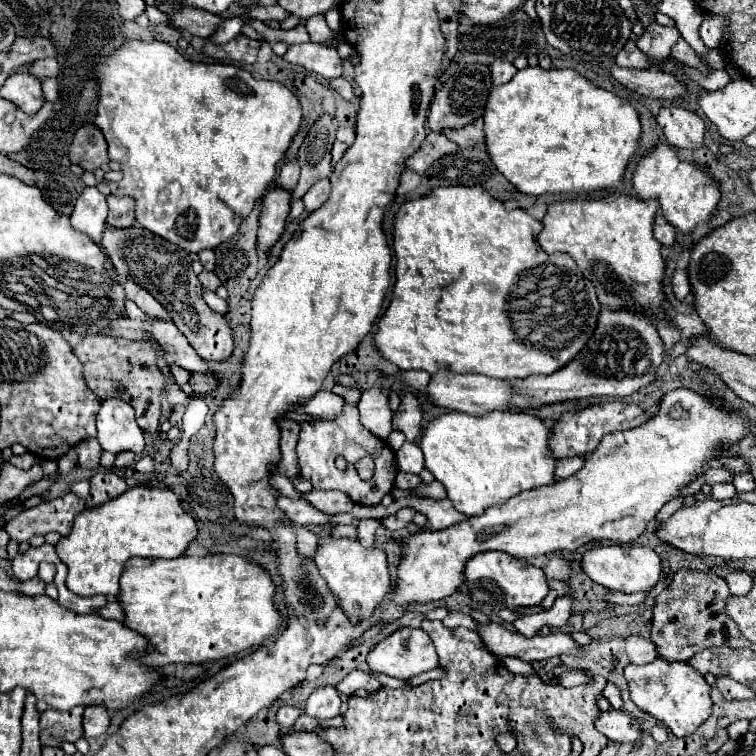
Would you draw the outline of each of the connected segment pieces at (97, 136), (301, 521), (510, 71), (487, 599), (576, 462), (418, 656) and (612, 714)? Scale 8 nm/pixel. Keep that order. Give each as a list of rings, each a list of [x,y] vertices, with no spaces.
[[[84,124],[76,130],[70,146],[70,162],[78,164],[86,172],[94,172],[100,166],[108,164],[108,148],[102,130],[96,124]]]
[[[278,498],[278,508],[292,520],[292,524],[308,526],[308,524],[328,524],[328,514],[312,508],[306,500],[296,498]]]
[[[496,60],[492,66],[492,82],[496,86],[502,86],[502,84],[508,84],[512,80],[512,76],[516,74],[516,68],[512,62],[502,62],[502,60]]]
[[[480,552],[474,554],[464,568],[464,586],[470,592],[474,602],[492,604],[494,608],[516,608],[516,606],[534,606],[544,600],[548,594],[548,582],[540,568],[526,564],[506,552]]]
[[[572,456],[572,458],[562,458],[556,464],[556,478],[568,478],[574,472],[578,472],[584,466],[586,456]]]
[[[400,628],[396,632],[392,632],[390,636],[386,636],[382,642],[378,642],[372,652],[368,654],[366,658],[368,666],[378,672],[378,674],[386,674],[386,676],[392,676],[392,678],[414,678],[418,674],[424,674],[432,668],[438,666],[438,654],[436,654],[436,648],[430,640],[430,636],[424,632],[424,630],[412,630],[412,628]]]
[[[610,710],[610,712],[602,712],[600,720],[596,720],[596,728],[612,742],[636,742],[642,738],[642,728],[630,720],[628,714],[618,712],[618,710]]]

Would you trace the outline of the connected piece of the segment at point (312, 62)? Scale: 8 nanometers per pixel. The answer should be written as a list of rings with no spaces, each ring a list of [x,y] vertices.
[[[314,42],[294,44],[294,46],[288,46],[284,60],[290,64],[304,66],[306,70],[316,72],[326,80],[342,76],[342,58],[338,56],[334,46],[314,44]]]

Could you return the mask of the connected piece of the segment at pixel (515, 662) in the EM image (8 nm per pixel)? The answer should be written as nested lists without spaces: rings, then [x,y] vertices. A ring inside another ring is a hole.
[[[504,657],[501,659],[502,663],[513,674],[533,675],[536,674],[535,669],[530,663],[524,662],[516,657]]]

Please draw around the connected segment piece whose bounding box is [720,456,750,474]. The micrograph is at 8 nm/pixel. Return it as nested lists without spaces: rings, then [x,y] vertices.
[[[722,456],[720,462],[722,462],[726,468],[730,468],[732,472],[736,472],[736,474],[750,470],[750,468],[744,464],[744,460],[740,460],[740,458],[728,458],[728,456]]]

